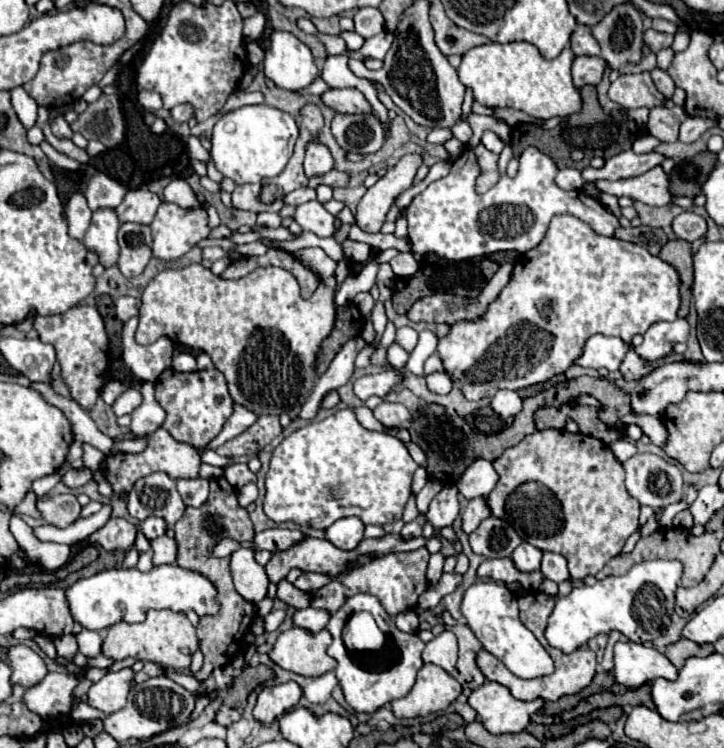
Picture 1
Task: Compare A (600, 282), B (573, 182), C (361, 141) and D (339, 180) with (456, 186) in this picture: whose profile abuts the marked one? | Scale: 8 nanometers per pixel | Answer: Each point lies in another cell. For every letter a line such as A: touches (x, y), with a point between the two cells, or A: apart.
A: touches (577, 218)
B: touches (561, 187)
C: apart
D: apart

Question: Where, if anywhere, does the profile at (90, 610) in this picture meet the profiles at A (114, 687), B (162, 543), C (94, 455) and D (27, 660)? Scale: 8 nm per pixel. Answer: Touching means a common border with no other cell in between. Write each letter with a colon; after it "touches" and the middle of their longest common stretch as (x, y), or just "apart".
A: apart
B: touches (164, 564)
C: apart
D: apart

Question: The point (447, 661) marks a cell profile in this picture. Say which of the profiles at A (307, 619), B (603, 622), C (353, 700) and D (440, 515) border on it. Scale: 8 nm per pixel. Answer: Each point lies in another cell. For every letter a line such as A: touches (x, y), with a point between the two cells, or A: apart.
A: apart
B: apart
C: touches (422, 652)
D: apart

